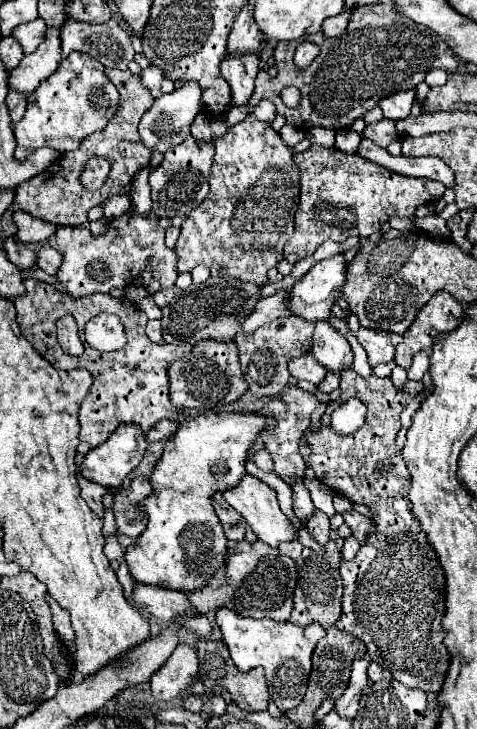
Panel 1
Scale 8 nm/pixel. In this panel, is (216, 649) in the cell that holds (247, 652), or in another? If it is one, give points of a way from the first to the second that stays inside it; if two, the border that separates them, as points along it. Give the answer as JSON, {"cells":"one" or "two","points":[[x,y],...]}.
{"cells":"two","points":[[222,639],[228,646],[230,657],[239,670],[247,671],[261,667],[265,671],[270,701]]}

